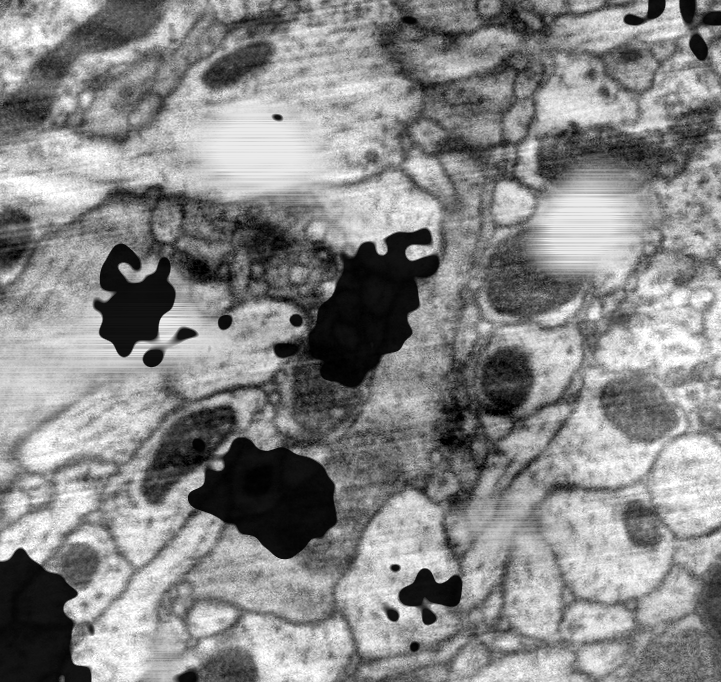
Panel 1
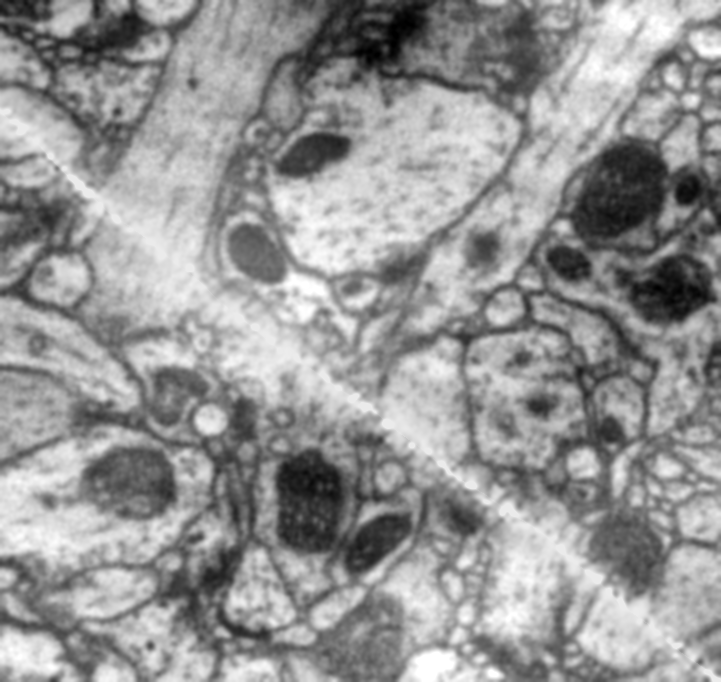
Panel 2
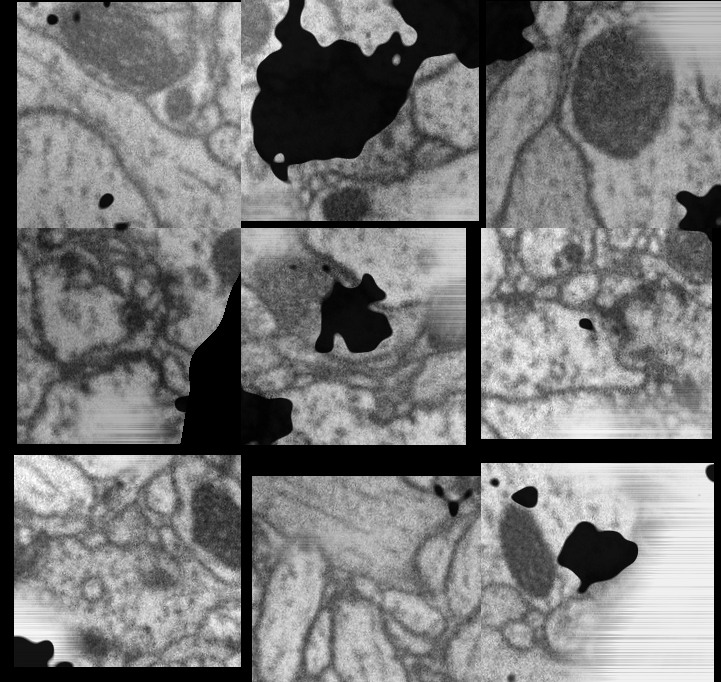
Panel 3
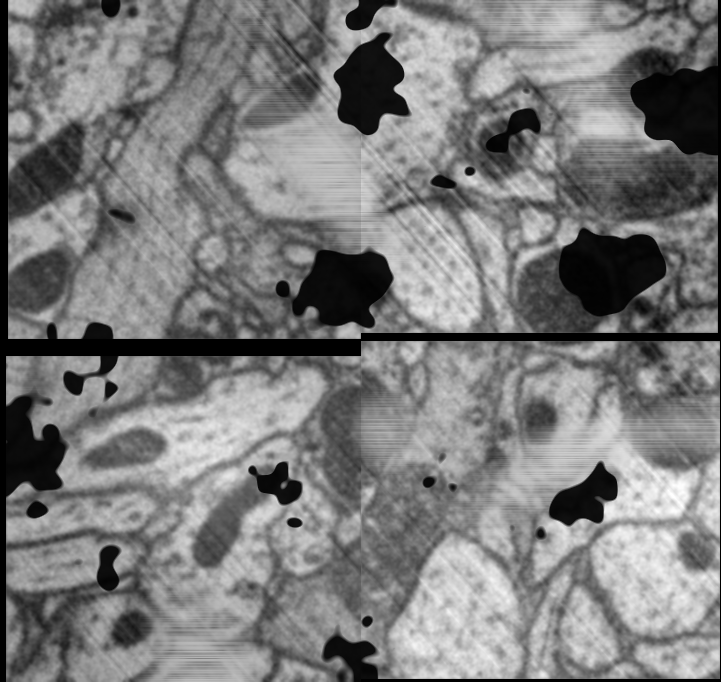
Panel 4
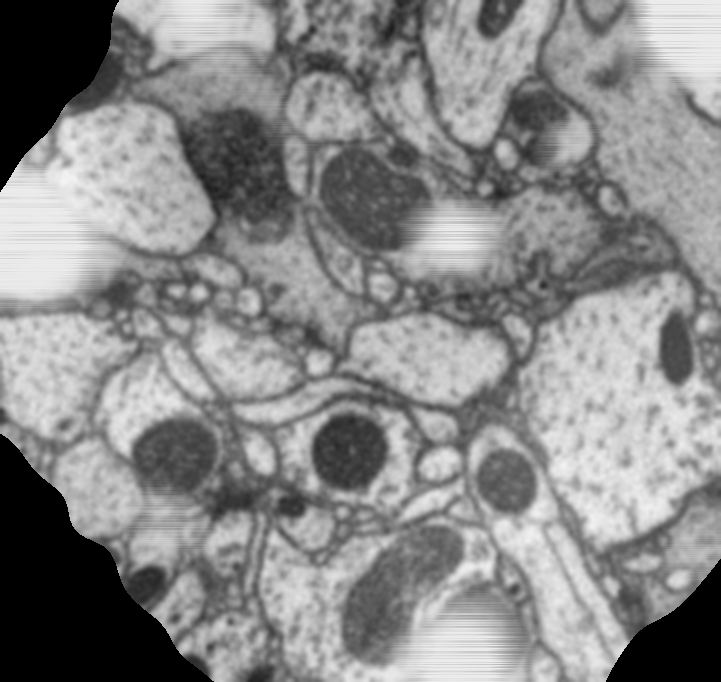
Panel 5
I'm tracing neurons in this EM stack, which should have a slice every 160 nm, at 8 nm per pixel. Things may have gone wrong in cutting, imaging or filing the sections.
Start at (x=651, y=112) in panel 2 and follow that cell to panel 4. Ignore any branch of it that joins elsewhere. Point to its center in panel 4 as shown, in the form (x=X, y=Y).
(x=616, y=14)

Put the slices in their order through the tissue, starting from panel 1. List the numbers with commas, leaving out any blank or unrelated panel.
1, 4, 5, 2, 3

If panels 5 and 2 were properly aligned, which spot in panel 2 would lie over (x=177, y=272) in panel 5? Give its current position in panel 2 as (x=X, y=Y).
(x=479, y=645)

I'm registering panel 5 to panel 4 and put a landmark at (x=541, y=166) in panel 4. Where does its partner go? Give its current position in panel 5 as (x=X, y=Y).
(x=472, y=509)

